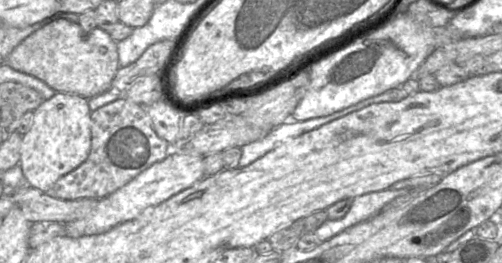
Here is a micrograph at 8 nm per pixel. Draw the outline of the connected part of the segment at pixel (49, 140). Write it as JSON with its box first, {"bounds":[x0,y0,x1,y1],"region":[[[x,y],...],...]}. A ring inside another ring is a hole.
{"bounds":[18,92,91,193],"region":[[[57,92],[50,99],[43,100],[40,106],[33,111],[31,127],[22,137],[18,164],[28,186],[45,193],[61,177],[78,168],[87,159],[91,149],[91,113],[88,99],[66,92]]]}

